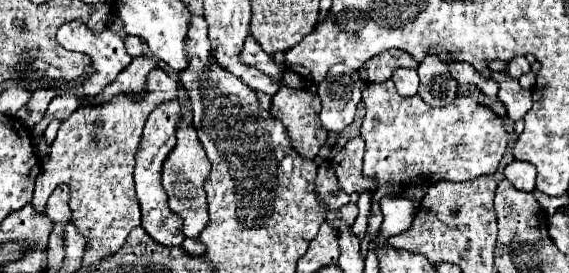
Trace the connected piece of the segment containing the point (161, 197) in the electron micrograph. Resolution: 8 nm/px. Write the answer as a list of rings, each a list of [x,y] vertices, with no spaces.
[[[169,101],[169,103],[161,103],[161,107],[157,107],[143,129],[143,139],[141,139],[141,147],[137,149],[137,165],[135,165],[135,187],[137,187],[137,197],[141,203],[141,213],[143,213],[143,223],[141,227],[161,245],[181,245],[185,241],[185,235],[181,231],[183,223],[179,219],[177,213],[173,213],[167,205],[167,195],[165,189],[161,187],[161,167],[165,157],[173,151],[175,145],[175,127],[177,121],[181,119],[181,107],[179,101]]]

